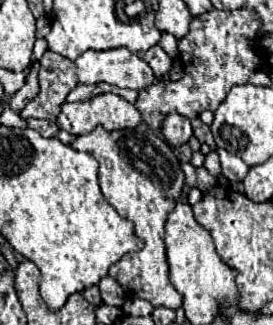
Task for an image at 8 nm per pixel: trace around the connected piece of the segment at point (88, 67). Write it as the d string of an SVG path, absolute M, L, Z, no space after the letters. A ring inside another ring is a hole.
M117 47L117 49L107 49L107 51L85 51L83 55L79 55L75 61L65 59L63 55L57 55L53 51L47 51L41 59L41 67L39 67L39 95L25 105L25 109L19 113L21 119L47 119L47 121L55 121L65 97L75 89L75 85L93 85L93 83L109 83L109 85L117 85L117 87L129 87L135 91L141 91L145 87L149 87L155 81L153 69L149 67L149 63L145 59L141 59L139 55L131 53L127 47Z

